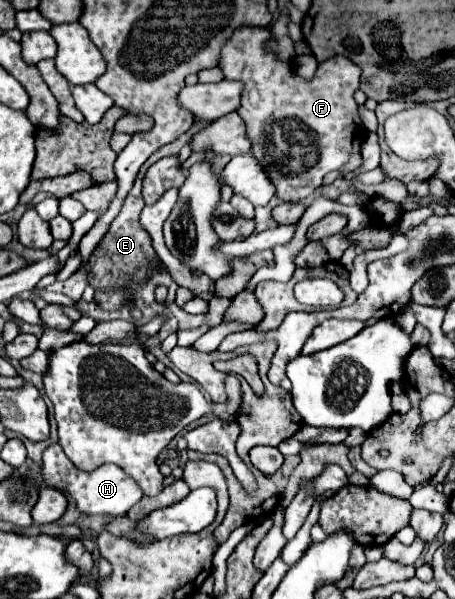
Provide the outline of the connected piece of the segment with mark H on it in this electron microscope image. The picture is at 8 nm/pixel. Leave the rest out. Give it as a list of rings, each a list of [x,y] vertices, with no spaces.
[[[58,443],[50,445],[44,451],[44,467],[42,467],[42,481],[54,485],[60,491],[66,491],[74,497],[78,509],[82,513],[108,513],[108,515],[124,515],[132,505],[136,505],[142,499],[142,489],[140,485],[126,475],[122,469],[118,469],[118,465],[114,463],[106,463],[98,469],[94,469],[92,473],[84,473],[82,469],[78,469],[62,451],[62,447]]]

